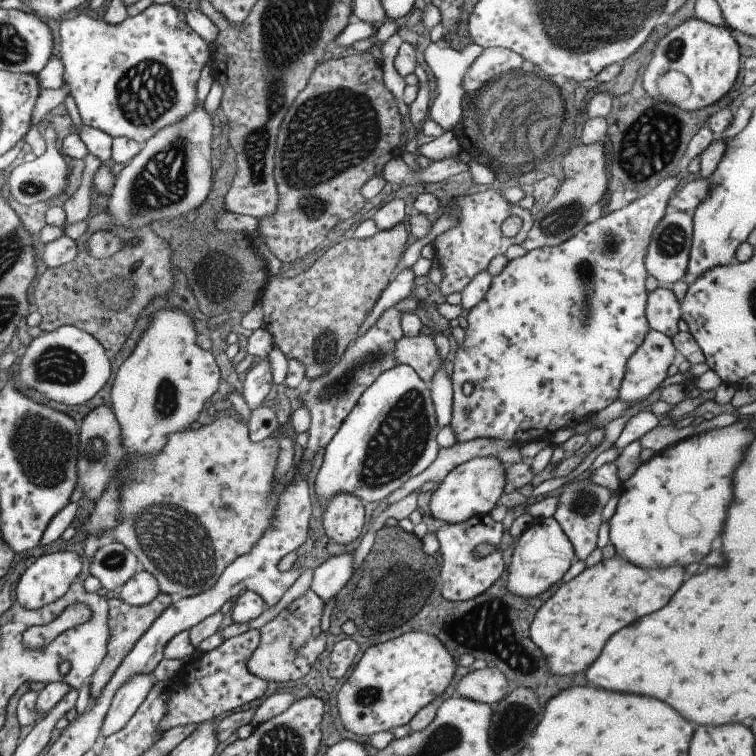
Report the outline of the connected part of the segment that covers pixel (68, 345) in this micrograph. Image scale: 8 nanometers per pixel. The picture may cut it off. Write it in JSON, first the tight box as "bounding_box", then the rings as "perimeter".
{"bounding_box":[13,325,112,406],"perimeter":[[[67,325],[48,333],[38,333],[26,346],[24,355],[18,359],[13,370],[15,384],[31,388],[46,398],[65,405],[78,406],[94,398],[108,382],[112,368],[110,358],[100,342],[90,334]]]}

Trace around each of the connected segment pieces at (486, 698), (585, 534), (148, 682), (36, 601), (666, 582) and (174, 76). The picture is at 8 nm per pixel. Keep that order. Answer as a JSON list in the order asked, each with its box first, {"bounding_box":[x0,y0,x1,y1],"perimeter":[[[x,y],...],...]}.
[{"bounding_box":[455,667,508,706],"perimeter":[[[487,667],[459,678],[455,692],[462,698],[492,706],[507,696],[508,682],[498,668]]]},{"bounding_box":[553,478,611,561],"perimeter":[[[590,478],[568,482],[561,486],[560,500],[553,518],[560,524],[564,533],[568,536],[576,560],[585,561],[597,548],[598,532],[602,523],[602,510],[608,505],[611,492],[606,486],[592,484]]]},{"bounding_box":[102,672,156,737],"perimeter":[[[153,672],[150,674],[136,674],[132,678],[128,678],[112,698],[111,708],[105,715],[102,724],[102,736],[108,737],[110,734],[116,734],[118,730],[122,730],[128,720],[134,716],[136,710],[144,703],[148,692],[152,689],[156,679]]]},{"bounding_box":[16,552,83,610],"perimeter":[[[56,552],[56,554],[44,554],[36,560],[31,560],[22,572],[16,588],[18,603],[24,610],[40,610],[58,598],[62,598],[76,581],[83,570],[82,560],[78,552]]]},{"bounding_box":[530,556,682,674],"perimeter":[[[612,556],[592,568],[586,567],[544,602],[530,628],[532,642],[542,650],[548,660],[548,668],[554,674],[579,674],[600,656],[612,634],[666,606],[682,582],[682,566],[670,566],[664,570],[644,569],[632,566],[620,556]]]},{"bounding_box":[59,3,211,144],"perimeter":[[[153,3],[138,16],[128,16],[121,24],[108,24],[106,20],[86,10],[75,12],[76,16],[72,14],[72,18],[59,23],[64,83],[70,86],[70,95],[76,102],[85,126],[96,128],[113,140],[125,137],[144,144],[158,130],[171,126],[176,120],[188,116],[192,108],[196,108],[197,84],[211,59],[211,46],[190,28],[185,14],[185,10],[174,7],[172,3]]]}]

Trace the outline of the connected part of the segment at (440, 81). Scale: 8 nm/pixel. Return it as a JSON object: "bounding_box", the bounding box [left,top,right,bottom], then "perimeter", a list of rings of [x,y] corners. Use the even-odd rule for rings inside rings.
{"bounding_box":[423,40,483,132],"perimeter":[[[426,40],[423,48],[425,50],[424,60],[436,79],[436,96],[434,96],[434,102],[428,112],[430,114],[429,120],[436,122],[440,128],[444,128],[447,132],[452,132],[462,118],[462,98],[466,94],[464,76],[466,76],[470,64],[480,56],[483,48],[477,44],[468,44],[462,50],[454,50],[454,48],[448,48],[442,41],[431,42],[431,40]]]}

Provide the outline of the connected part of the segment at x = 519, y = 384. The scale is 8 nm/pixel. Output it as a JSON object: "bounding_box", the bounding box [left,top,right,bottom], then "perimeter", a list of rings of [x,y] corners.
{"bounding_box":[450,176,680,446],"perimeter":[[[677,176],[664,180],[652,191],[634,200],[626,207],[604,214],[598,220],[586,224],[584,228],[573,235],[572,238],[558,244],[558,246],[544,246],[526,252],[521,258],[510,260],[498,276],[492,278],[490,288],[480,304],[476,304],[468,314],[468,326],[465,330],[466,338],[462,345],[458,346],[455,354],[454,368],[451,379],[453,387],[453,414],[450,422],[455,431],[457,442],[462,443],[472,439],[504,440],[514,442],[520,446],[538,440],[544,434],[554,434],[562,428],[574,428],[586,418],[595,416],[600,410],[610,406],[618,398],[618,390],[622,378],[626,373],[626,366],[632,354],[644,343],[650,326],[646,317],[648,292],[645,288],[648,270],[645,266],[645,257],[650,245],[652,234],[658,226],[658,222],[665,216],[668,200],[674,192],[674,188],[680,184]]]}

